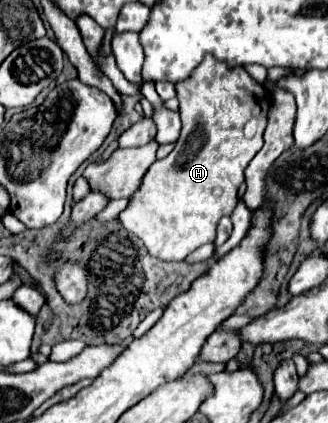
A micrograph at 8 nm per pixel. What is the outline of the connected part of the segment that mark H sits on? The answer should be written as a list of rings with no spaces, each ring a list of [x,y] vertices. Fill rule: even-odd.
[[[212,57],[204,59],[188,79],[176,83],[182,131],[168,157],[156,161],[140,189],[132,195],[120,223],[138,235],[150,255],[162,261],[184,261],[200,245],[214,243],[220,217],[232,215],[244,169],[262,149],[270,91],[254,81],[244,67],[230,67]],[[248,123],[256,123],[254,137],[246,137]]]

